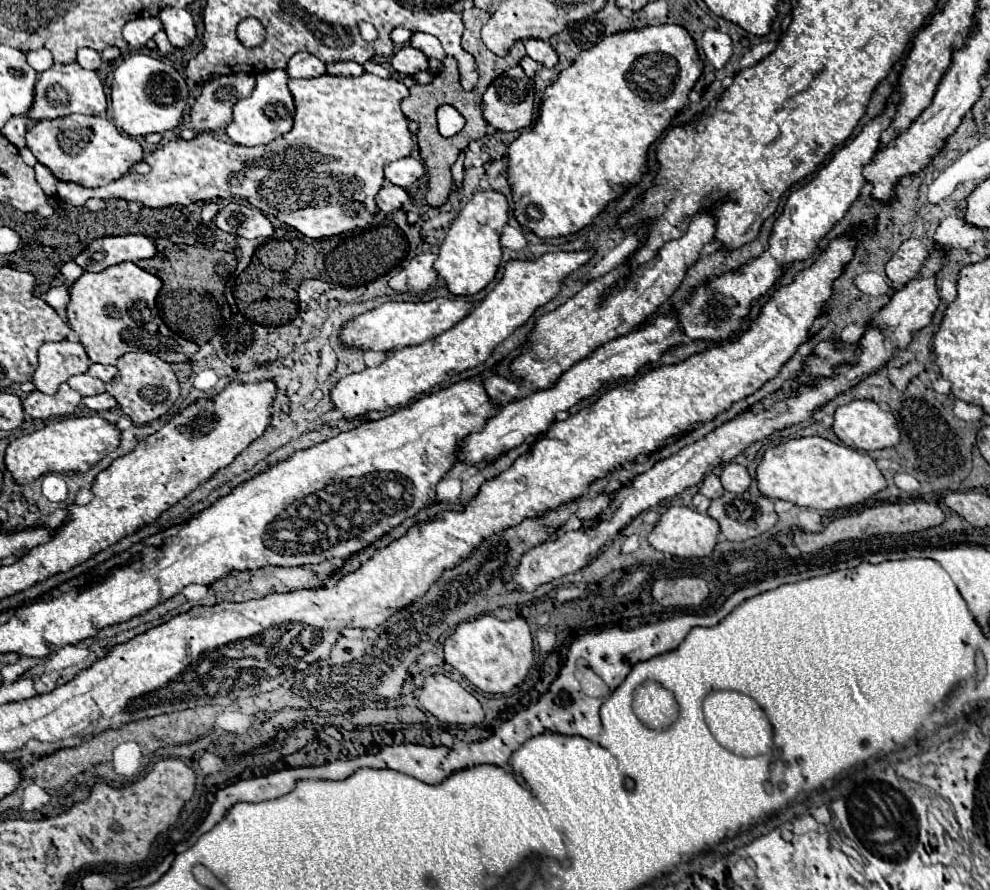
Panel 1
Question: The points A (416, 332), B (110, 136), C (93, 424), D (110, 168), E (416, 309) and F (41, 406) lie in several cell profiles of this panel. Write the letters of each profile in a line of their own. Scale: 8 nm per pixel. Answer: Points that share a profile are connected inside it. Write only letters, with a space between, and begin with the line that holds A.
A E
B D
C
F

